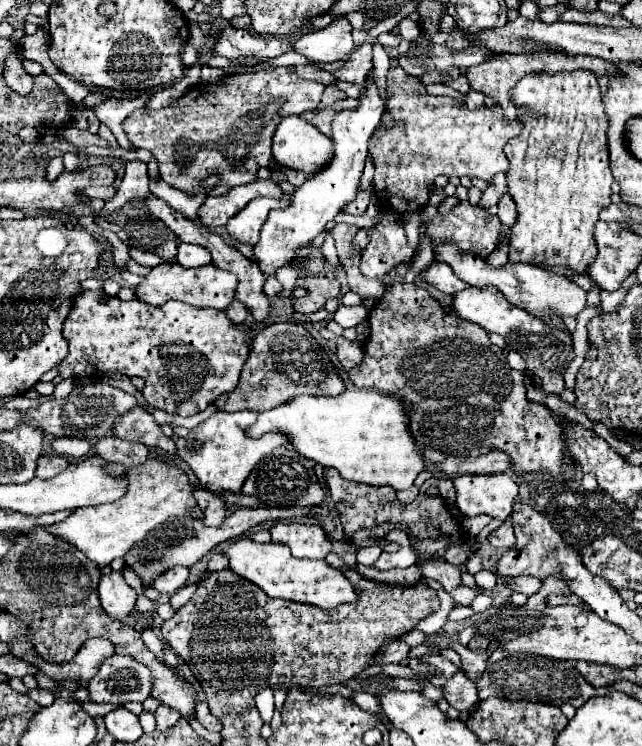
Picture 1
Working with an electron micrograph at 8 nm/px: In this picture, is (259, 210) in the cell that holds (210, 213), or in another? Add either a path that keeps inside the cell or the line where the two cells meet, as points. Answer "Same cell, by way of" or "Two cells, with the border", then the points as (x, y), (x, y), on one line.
Two cells, with the border (225, 227), (228, 221), (233, 219), (233, 216), (244, 211), (251, 200), (258, 197), (281, 199), (284, 194)

